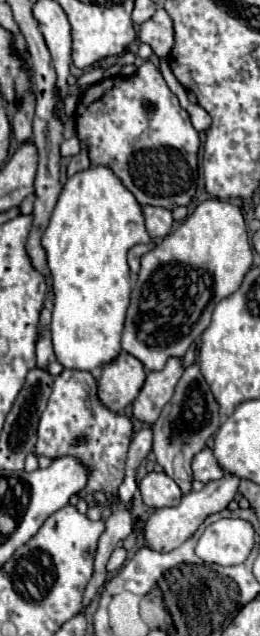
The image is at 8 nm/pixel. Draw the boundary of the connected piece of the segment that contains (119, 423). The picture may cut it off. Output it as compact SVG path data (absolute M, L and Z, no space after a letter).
M65 369L55 377L51 397L39 419L35 455L45 455L49 459L75 457L87 469L87 485L77 493L79 499L87 501L89 507L97 505L95 493L113 493L113 503L117 503L117 489L125 477L125 461L129 443L133 437L133 421L123 411L109 411L97 395L97 381L89 371L69 371Z

